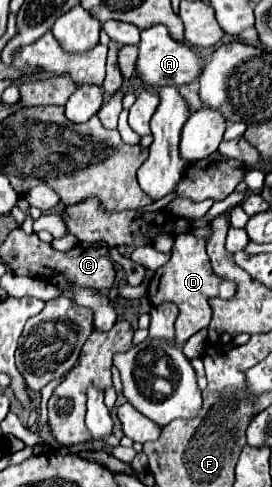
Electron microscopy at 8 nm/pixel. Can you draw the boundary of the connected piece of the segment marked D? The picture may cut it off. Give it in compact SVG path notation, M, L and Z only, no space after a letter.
M180 234L174 240L174 250L168 260L168 264L162 268L158 290L152 298L154 304L172 302L178 306L178 318L176 318L176 340L184 344L192 334L206 328L210 324L212 308L208 304L210 298L232 298L236 294L236 284L230 280L224 280L214 274L208 254L206 254L206 240L194 234Z

